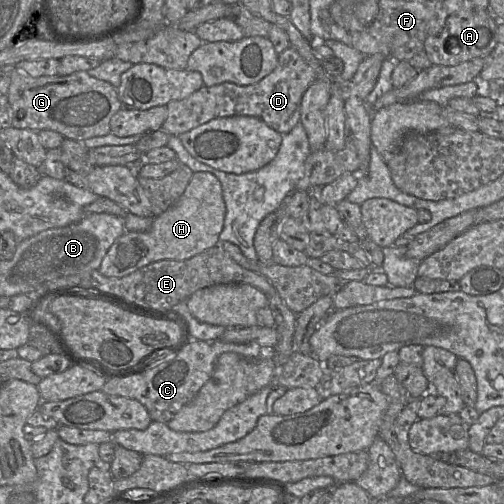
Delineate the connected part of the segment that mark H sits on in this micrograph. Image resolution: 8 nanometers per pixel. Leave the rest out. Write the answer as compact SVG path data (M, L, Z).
M194 172L180 199L168 210L154 217L152 226L143 232L124 232L111 245L104 256L98 271L106 277L122 278L146 265L160 260L187 260L214 246L217 246L223 230L226 205L223 199L221 183L210 172Z

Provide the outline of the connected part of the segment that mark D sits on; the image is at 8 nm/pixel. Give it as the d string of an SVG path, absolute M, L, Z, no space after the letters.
M289 46L278 54L276 68L255 84L242 86L224 82L210 87L203 85L190 96L169 102L161 130L178 137L212 119L243 115L259 118L279 133L287 134L300 122L303 94L316 79L317 72Z

